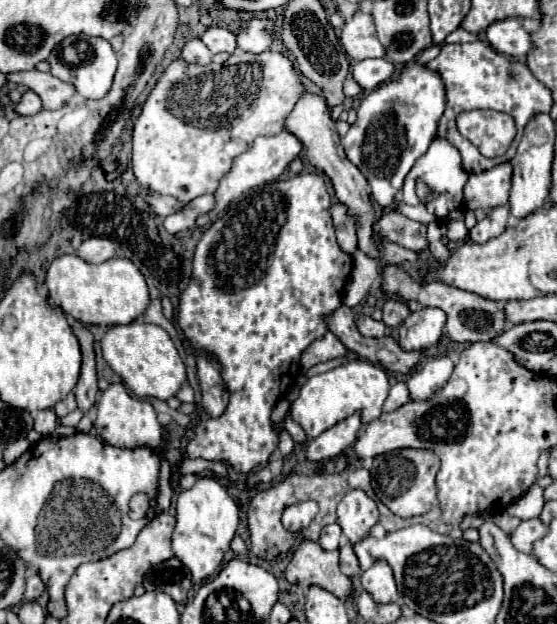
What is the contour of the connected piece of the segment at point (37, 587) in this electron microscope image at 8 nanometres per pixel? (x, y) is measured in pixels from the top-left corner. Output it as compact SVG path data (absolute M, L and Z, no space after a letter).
M31 574L27 578L27 590L25 590L25 600L39 600L45 594L45 584L37 574Z

